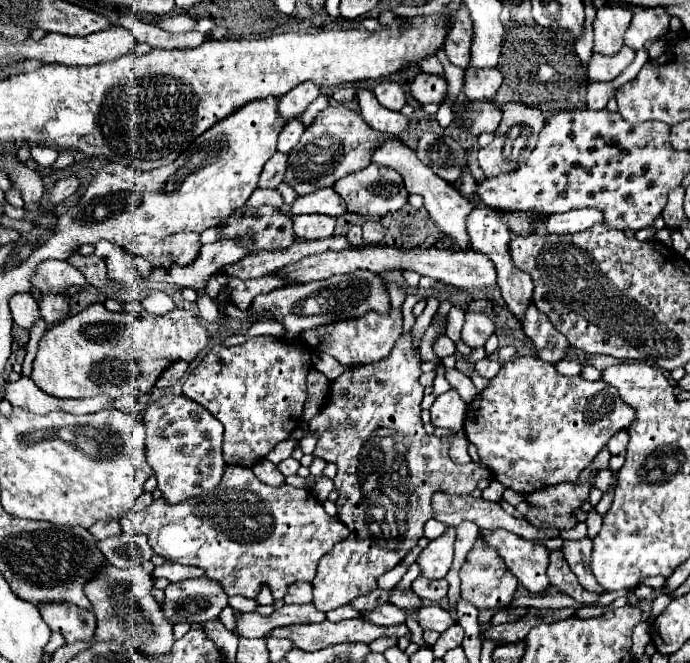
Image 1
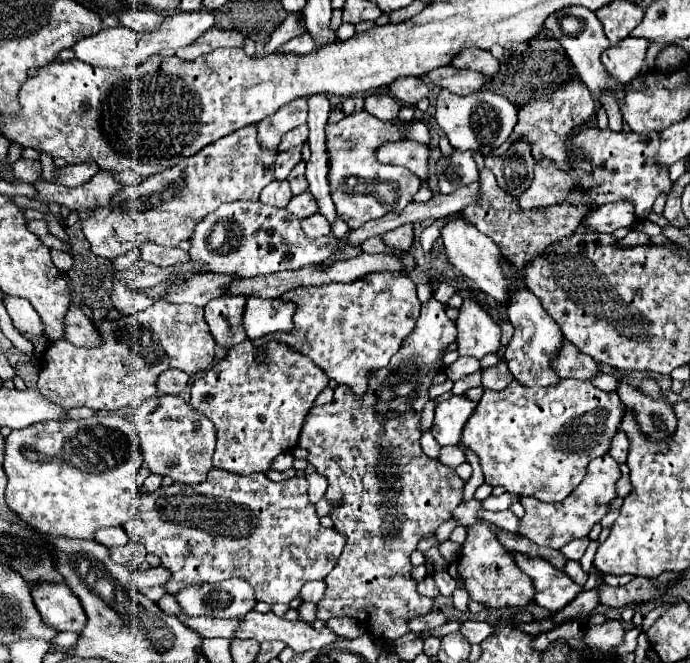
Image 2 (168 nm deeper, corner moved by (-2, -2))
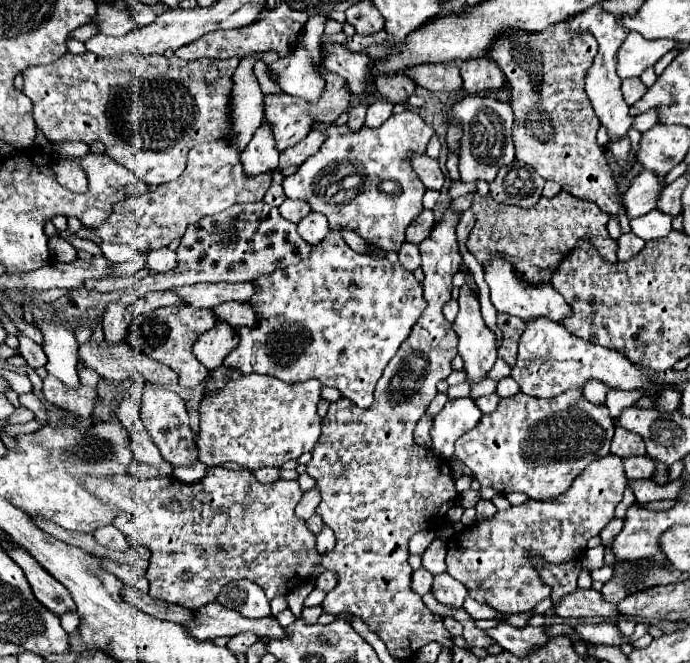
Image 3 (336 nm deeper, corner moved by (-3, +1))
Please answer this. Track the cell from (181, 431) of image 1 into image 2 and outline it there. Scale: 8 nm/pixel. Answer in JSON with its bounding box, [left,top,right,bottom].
[126,396,216,484]

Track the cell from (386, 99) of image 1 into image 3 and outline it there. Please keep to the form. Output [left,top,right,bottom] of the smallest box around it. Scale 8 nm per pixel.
[365,101,393,127]

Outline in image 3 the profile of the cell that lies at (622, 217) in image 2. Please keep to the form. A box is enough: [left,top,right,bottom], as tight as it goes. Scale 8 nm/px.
[623,169,665,221]

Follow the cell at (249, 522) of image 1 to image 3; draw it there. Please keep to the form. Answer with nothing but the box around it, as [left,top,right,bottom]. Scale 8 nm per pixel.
[83,467,323,609]

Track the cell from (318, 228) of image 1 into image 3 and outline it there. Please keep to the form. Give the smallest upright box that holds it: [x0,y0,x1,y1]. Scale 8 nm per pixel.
[297,213,331,245]

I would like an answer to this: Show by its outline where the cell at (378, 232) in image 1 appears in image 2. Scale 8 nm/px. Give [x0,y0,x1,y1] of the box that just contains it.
[384,224,414,250]

